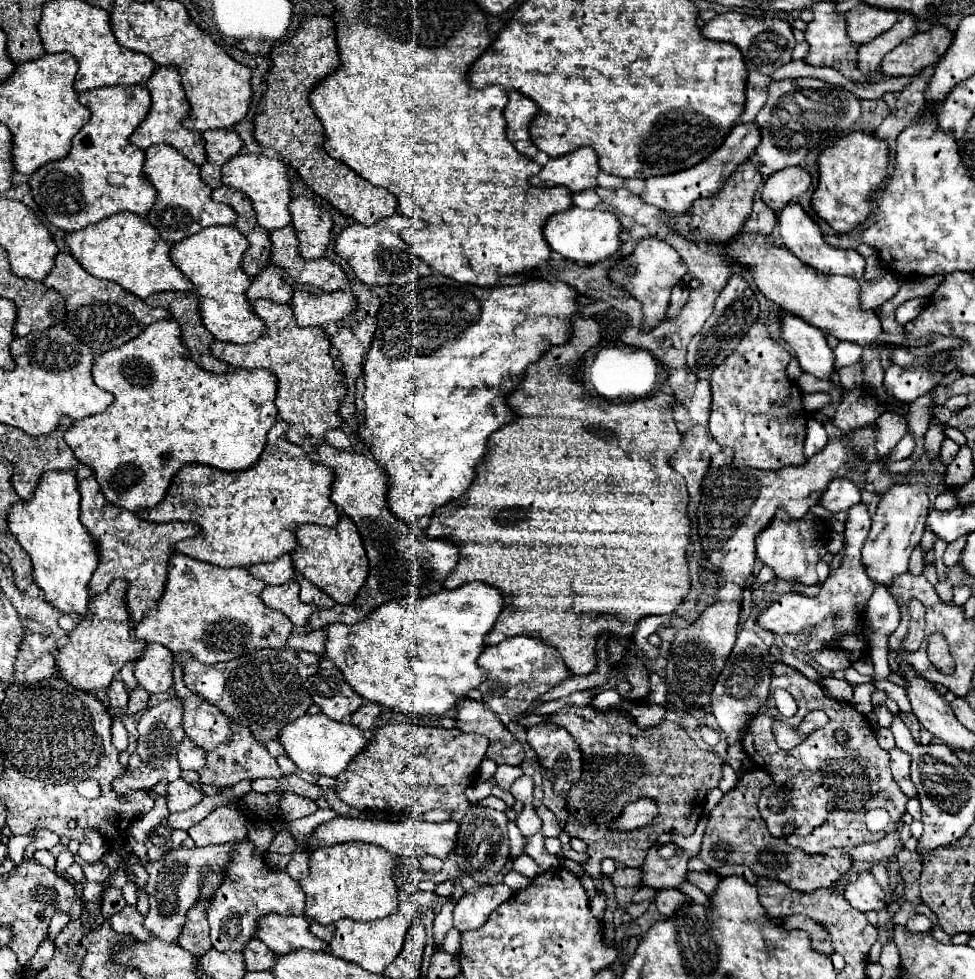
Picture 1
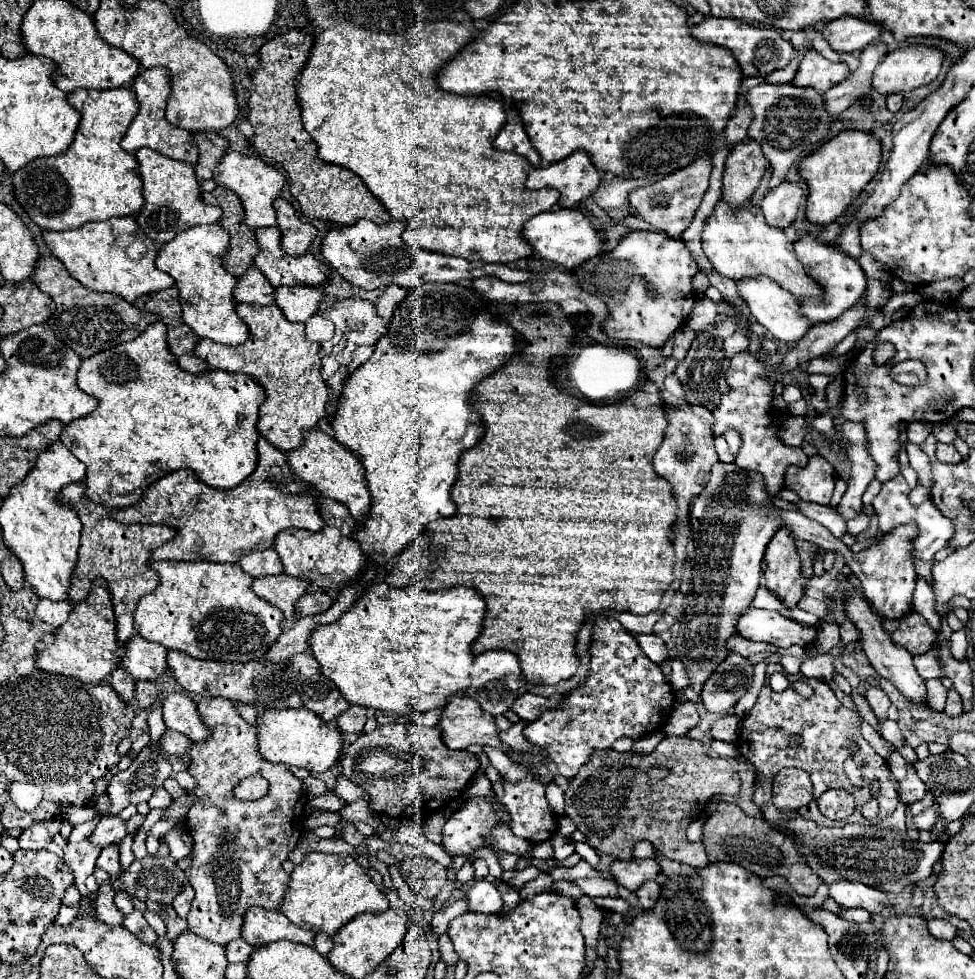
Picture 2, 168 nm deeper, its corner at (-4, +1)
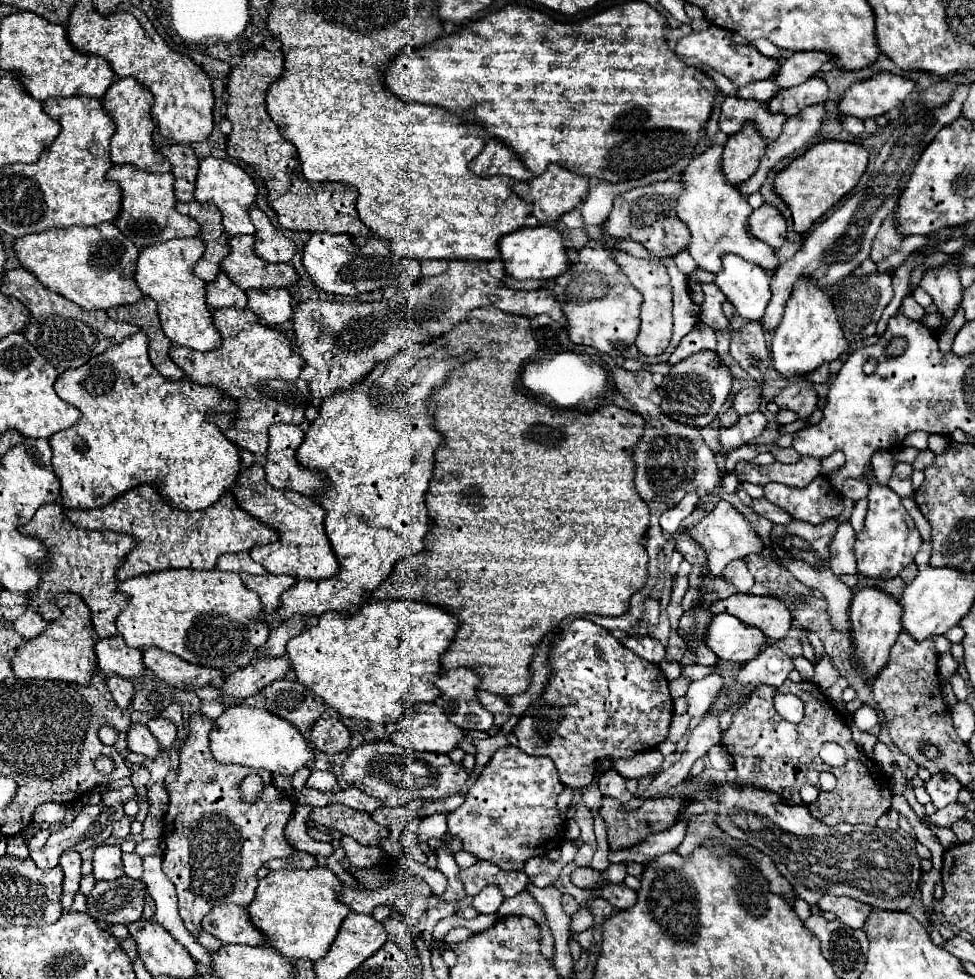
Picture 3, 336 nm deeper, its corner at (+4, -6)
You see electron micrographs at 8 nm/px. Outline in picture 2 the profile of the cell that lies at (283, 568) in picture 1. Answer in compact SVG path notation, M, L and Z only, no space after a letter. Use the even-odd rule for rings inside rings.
M275 549L265 551L251 551L239 559L239 565L249 573L251 577L265 577L265 575L279 575L283 571L281 559Z

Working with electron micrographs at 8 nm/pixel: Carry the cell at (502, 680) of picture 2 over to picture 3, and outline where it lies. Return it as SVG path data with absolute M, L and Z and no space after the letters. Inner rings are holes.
M455 668L441 672L435 686L441 694L441 708L449 714L451 722L465 730L489 730L493 726L493 714L489 714L479 698L477 684L481 678L469 668Z

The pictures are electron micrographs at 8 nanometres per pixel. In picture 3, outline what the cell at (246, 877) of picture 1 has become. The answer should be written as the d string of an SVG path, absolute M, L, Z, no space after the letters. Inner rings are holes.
M201 712L191 714L189 718L189 738L179 754L179 776L167 786L169 792L169 810L165 814L165 856L163 872L175 884L179 898L179 914L185 922L185 928L197 936L201 932L201 922L205 914L219 904L237 904L247 908L257 890L257 868L261 868L271 858L287 858L293 848L285 838L285 826L295 810L291 798L275 788L273 776L267 770L249 770L237 764L221 764L213 758L209 748L209 734L213 730L213 720L205 718ZM259 774L265 782L263 796L255 804L245 804L239 796L239 784L245 776Z

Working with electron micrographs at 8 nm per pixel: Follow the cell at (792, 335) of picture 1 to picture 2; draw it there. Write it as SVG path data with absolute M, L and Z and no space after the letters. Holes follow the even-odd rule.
M759 275L759 279L743 279L737 281L737 289L741 299L747 303L751 315L755 317L757 323L761 323L775 341L785 341L785 343L797 343L803 339L803 335L809 331L809 321L799 313L799 303L789 291L777 287L773 279Z

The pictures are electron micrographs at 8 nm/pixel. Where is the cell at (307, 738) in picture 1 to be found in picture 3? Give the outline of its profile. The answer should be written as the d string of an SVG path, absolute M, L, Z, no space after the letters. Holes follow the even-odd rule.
M231 706L213 724L211 730L211 752L223 764L241 764L249 768L265 768L271 774L293 776L301 768L309 768L315 762L315 752L311 744L303 738L297 728L271 714L263 708L251 706Z

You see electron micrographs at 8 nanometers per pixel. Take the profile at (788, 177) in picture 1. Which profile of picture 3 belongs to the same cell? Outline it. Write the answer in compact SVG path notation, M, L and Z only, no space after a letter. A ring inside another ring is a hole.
M763 204L761 208L753 210L749 216L749 226L753 230L753 236L761 238L765 244L773 246L775 250L785 242L787 220L771 204Z

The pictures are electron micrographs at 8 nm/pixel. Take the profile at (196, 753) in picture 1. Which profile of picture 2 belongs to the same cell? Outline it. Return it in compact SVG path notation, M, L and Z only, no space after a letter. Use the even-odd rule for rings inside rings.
M167 729L167 731L163 733L163 737L159 739L159 743L161 743L161 747L163 747L163 751L165 751L167 755L179 755L181 759L187 761L187 765L191 763L189 755L187 755L187 749L191 747L191 739L189 739L189 737L185 737L185 735L177 733L177 731L169 731L169 729Z

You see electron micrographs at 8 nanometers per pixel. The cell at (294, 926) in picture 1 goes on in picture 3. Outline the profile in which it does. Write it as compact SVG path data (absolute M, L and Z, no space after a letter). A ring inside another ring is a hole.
M217 906L217 910L211 910L205 916L203 930L223 944L267 944L267 936L253 926L249 914L245 914L245 908L241 906Z

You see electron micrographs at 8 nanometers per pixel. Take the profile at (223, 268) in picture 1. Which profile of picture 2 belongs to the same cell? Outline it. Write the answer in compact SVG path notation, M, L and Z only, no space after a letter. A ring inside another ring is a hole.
M197 225L161 245L155 267L175 279L175 285L179 289L181 317L193 329L193 333L197 333L197 337L207 337L215 343L235 347L245 343L245 339L249 337L249 329L241 319L237 319L235 313L233 289L237 285L237 279L229 275L221 265L221 257L227 253L227 247L229 233L221 225Z

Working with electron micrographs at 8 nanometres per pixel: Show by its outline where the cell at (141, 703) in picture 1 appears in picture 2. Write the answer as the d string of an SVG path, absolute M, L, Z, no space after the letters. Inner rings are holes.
M137 681L135 697L137 697L137 701L139 701L141 709L151 707L151 705L157 701L159 693L161 693L161 689L159 689L159 685L157 685L157 683L153 683L153 681Z

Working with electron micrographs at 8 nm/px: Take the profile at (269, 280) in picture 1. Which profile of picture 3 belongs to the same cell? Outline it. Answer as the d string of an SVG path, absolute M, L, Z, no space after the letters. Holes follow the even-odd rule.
M221 272L215 282L207 284L207 302L209 308L247 308L247 294L225 274Z

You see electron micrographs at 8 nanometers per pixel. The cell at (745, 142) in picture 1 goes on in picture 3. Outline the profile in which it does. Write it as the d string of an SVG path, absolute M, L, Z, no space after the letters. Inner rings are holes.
M657 182L653 186L645 188L633 188L629 192L623 192L615 198L613 210L603 224L605 228L605 240L611 242L613 238L633 238L641 242L651 254L663 258L663 256L675 256L679 250L689 246L689 230L683 220L677 216L677 198L683 194L685 186L681 182Z

